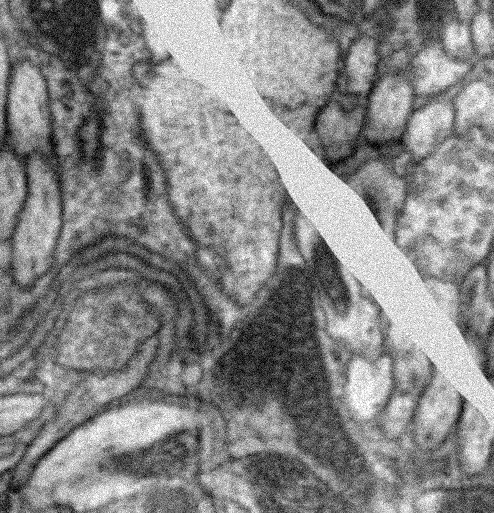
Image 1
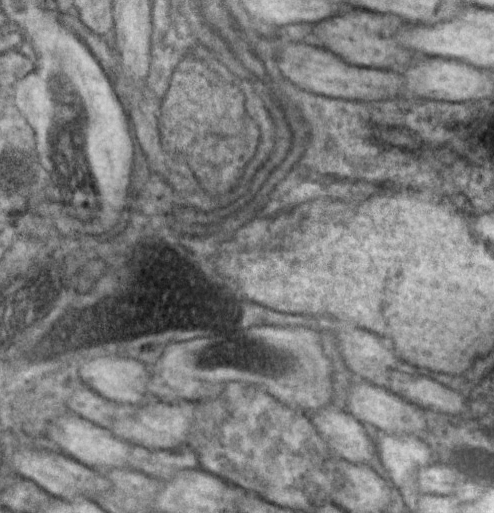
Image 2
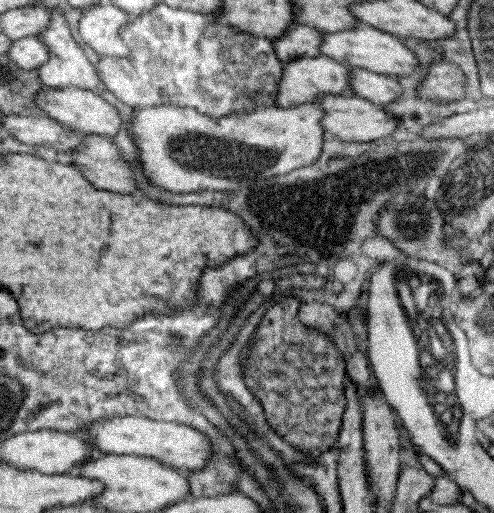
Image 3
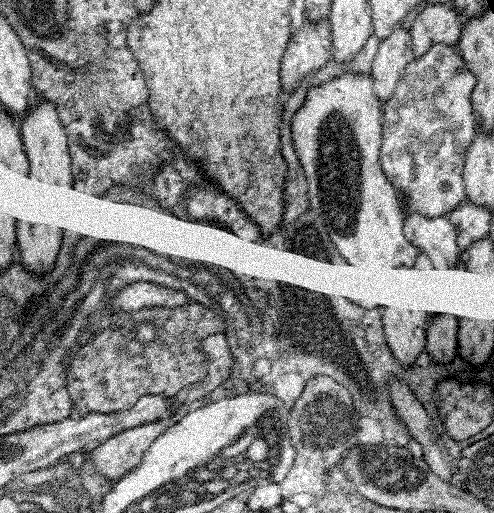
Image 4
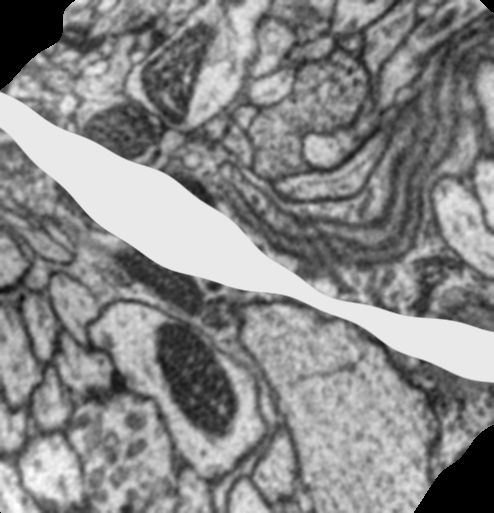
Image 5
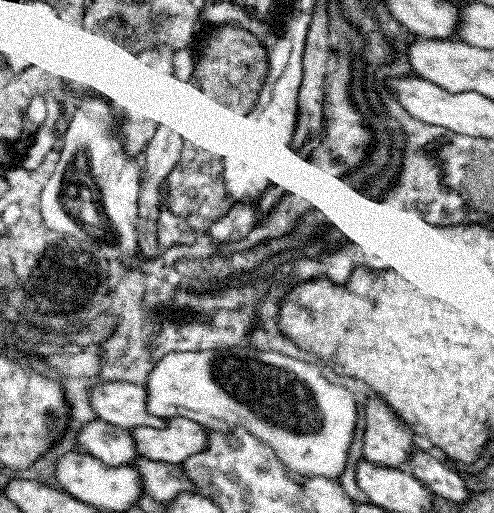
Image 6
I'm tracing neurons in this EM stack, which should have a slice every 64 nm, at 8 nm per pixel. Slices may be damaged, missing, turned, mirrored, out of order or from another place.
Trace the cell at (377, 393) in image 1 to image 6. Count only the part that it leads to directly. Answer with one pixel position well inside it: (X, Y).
(122, 404)

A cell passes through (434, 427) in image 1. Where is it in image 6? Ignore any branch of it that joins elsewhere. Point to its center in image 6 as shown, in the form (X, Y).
(113, 488)

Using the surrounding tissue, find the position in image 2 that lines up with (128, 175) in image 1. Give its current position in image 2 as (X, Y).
(350, 163)

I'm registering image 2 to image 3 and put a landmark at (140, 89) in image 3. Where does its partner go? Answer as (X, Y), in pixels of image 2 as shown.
(339, 433)

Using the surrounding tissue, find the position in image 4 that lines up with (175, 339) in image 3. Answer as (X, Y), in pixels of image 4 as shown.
(153, 193)

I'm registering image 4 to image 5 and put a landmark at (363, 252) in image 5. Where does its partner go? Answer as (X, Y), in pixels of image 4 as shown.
(152, 188)

